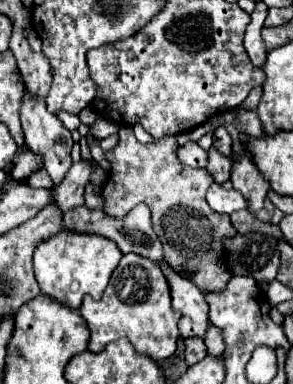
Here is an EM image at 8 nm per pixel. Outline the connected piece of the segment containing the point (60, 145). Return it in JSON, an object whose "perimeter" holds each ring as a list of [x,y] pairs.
{"perimeter":[[[25,93],[25,101],[23,101],[21,123],[23,123],[23,131],[25,131],[25,145],[31,147],[31,151],[41,157],[43,169],[49,173],[53,183],[59,185],[65,179],[65,173],[69,171],[69,167],[73,163],[71,161],[71,147],[73,147],[71,131],[67,127],[63,127],[63,123],[45,109],[45,103],[39,103],[39,99],[31,99],[31,95],[27,95],[27,93]]]}

